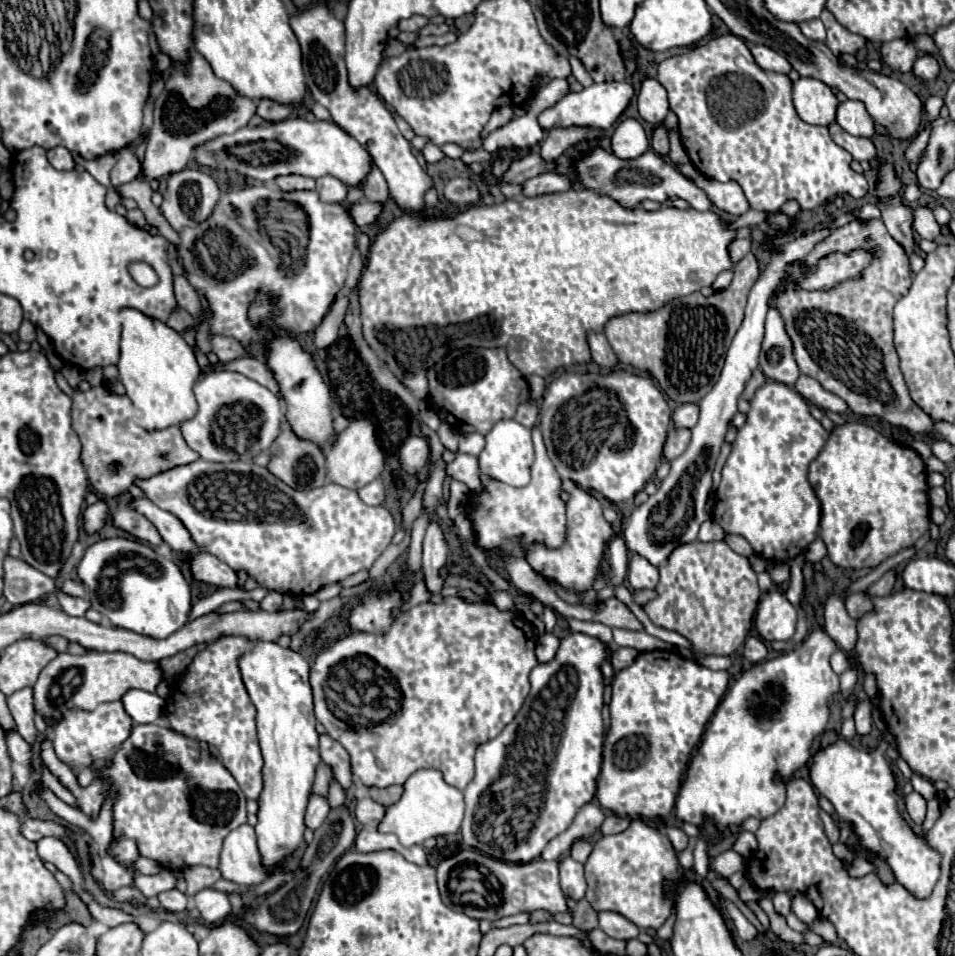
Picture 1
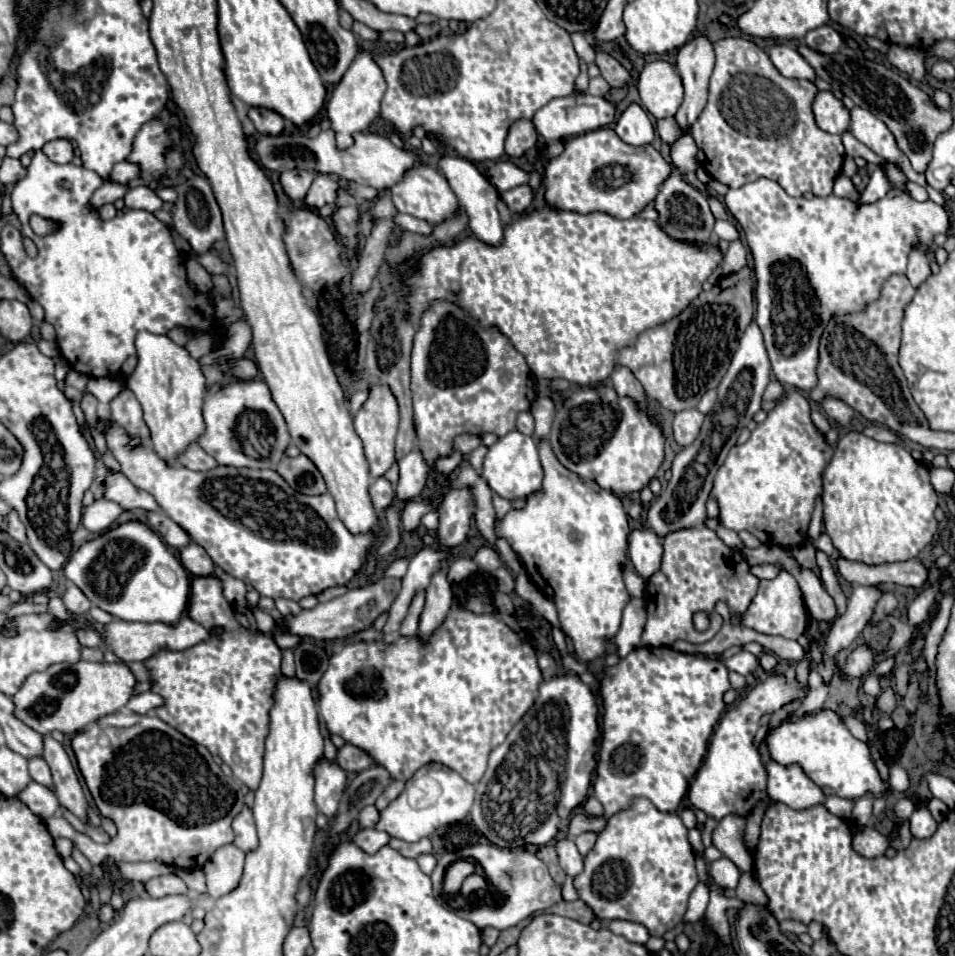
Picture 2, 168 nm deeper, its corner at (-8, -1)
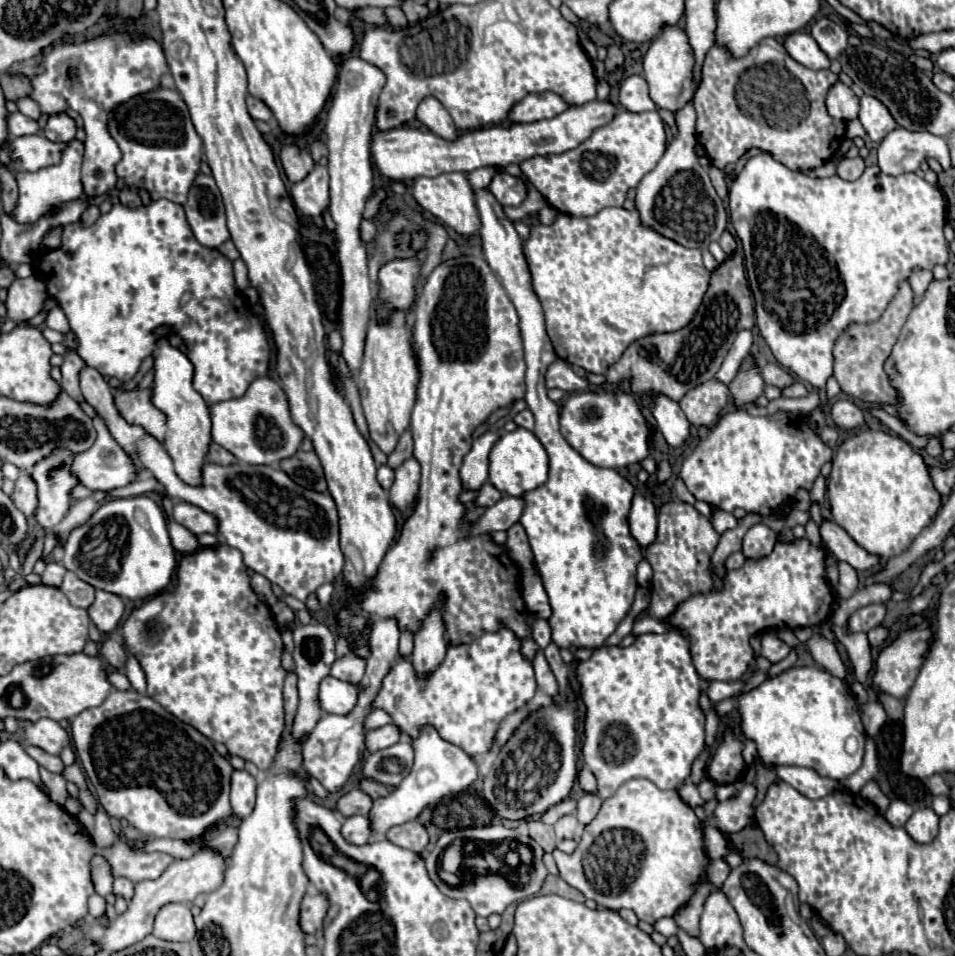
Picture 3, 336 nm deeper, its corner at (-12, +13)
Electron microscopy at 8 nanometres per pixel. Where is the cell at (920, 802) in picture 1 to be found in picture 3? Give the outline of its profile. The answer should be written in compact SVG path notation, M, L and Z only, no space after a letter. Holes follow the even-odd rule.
M919 807L911 819L907 821L905 829L907 833L911 833L911 837L919 843L929 843L935 839L937 835L937 825L939 825L939 817L931 807Z

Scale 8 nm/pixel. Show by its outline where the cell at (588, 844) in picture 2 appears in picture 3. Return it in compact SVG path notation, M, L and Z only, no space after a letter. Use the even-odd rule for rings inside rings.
M585 793L577 803L577 819L581 825L589 825L601 809L601 799L595 793Z

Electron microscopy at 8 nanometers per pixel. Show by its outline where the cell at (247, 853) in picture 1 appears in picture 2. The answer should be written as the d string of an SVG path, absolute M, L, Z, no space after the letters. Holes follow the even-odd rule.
M243 807L243 811L233 819L233 831L235 831L235 845L243 851L251 851L257 845L257 829L253 821L253 813L249 807Z

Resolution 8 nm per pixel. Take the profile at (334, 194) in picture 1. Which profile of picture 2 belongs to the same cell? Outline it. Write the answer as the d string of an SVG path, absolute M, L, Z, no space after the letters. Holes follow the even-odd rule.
M315 177L307 197L303 199L303 205L305 207L311 207L311 209L321 209L323 205L327 203L333 203L335 197L337 197L337 189L339 189L339 183L329 179L329 177Z

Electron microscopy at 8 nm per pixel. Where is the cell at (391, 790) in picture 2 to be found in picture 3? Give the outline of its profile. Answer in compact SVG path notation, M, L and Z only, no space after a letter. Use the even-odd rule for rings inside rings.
M367 779L361 781L361 789L363 789L367 795L371 795L373 799L377 799L377 797L385 797L385 795L389 793L389 787L385 787L385 785L377 783L377 781L367 781Z

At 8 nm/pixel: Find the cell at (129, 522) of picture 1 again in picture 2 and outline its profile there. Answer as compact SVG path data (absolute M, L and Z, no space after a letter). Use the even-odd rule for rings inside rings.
M163 511L149 513L147 521L149 521L151 529L157 531L167 545L181 549L191 543L191 539L187 539L187 535L183 535L183 531L179 531L179 525L169 515L163 515Z

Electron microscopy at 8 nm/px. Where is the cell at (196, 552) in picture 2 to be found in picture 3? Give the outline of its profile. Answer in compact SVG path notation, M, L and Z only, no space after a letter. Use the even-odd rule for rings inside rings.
M175 521L169 523L169 537L177 553L195 553L199 549L197 535L193 535L189 529L185 529Z

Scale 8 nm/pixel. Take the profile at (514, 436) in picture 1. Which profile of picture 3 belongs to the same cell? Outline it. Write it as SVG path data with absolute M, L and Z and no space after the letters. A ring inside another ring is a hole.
M517 427L511 433L503 433L495 447L489 453L489 481L501 491L509 493L513 497L523 495L525 491L537 489L547 481L547 467L549 467L549 457L539 439L535 437L533 431L527 431L523 427Z

